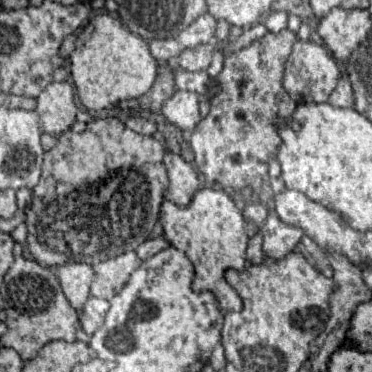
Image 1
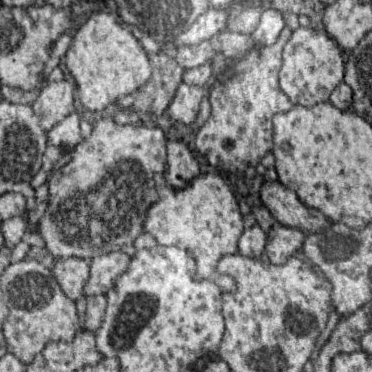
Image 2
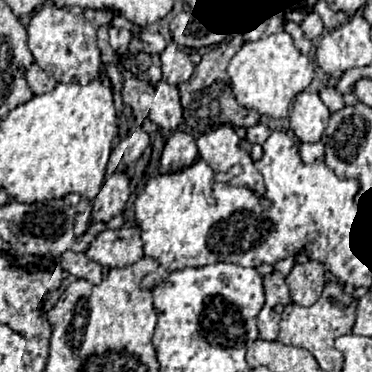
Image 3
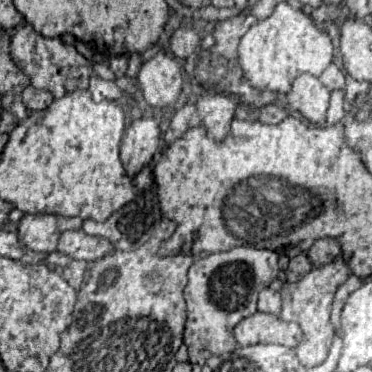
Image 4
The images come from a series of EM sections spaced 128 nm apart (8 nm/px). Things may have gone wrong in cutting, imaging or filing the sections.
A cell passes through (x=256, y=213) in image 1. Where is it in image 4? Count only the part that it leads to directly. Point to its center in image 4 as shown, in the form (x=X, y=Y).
(x=40, y=233)

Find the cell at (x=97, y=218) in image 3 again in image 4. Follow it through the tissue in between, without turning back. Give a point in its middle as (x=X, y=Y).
(x=138, y=143)

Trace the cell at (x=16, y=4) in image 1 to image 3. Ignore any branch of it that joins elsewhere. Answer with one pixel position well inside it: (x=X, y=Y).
(x=330, y=19)

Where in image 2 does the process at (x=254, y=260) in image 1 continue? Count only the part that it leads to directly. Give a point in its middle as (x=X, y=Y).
(x=252, y=244)

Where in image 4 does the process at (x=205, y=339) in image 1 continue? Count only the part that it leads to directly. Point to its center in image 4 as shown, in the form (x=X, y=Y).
(x=222, y=289)

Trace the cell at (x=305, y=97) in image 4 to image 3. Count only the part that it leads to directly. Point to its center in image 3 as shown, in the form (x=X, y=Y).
(x=308, y=116)

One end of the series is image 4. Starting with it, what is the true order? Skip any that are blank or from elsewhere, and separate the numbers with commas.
4, 3, 2, 1

